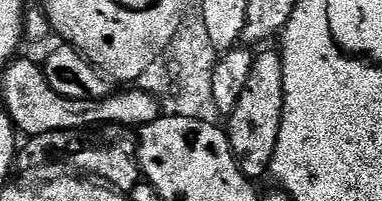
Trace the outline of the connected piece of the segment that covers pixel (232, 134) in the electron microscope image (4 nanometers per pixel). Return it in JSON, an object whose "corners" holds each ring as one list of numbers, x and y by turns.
{"corners":[[276,49,258,53,251,64,251,76,247,80,247,88,243,88,243,96,239,96,239,104,233,114,228,115,227,133,239,168,251,180,266,177,269,165,275,156,275,144,279,140,279,124,283,120,283,60]]}

